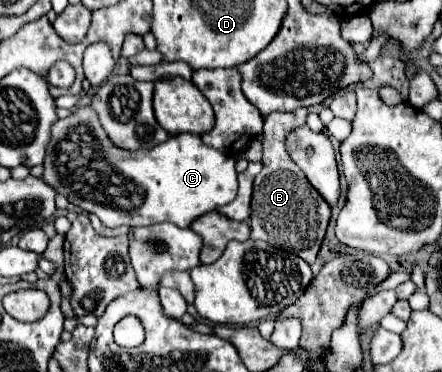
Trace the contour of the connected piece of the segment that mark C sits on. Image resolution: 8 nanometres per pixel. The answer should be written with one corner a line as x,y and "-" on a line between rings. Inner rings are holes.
90,106
78,108
72,116
58,120
52,126
52,140
44,158
44,182
48,182
56,192
64,194
68,202
80,206
86,212
96,214
108,228
118,226
148,226
152,222
172,222
180,228
188,228
192,220
200,218
224,206
236,198
238,180
234,170
234,158
224,156
220,150
206,146
196,134
170,136
166,142
154,146
152,150
126,152
116,148
104,128
98,122
96,112

